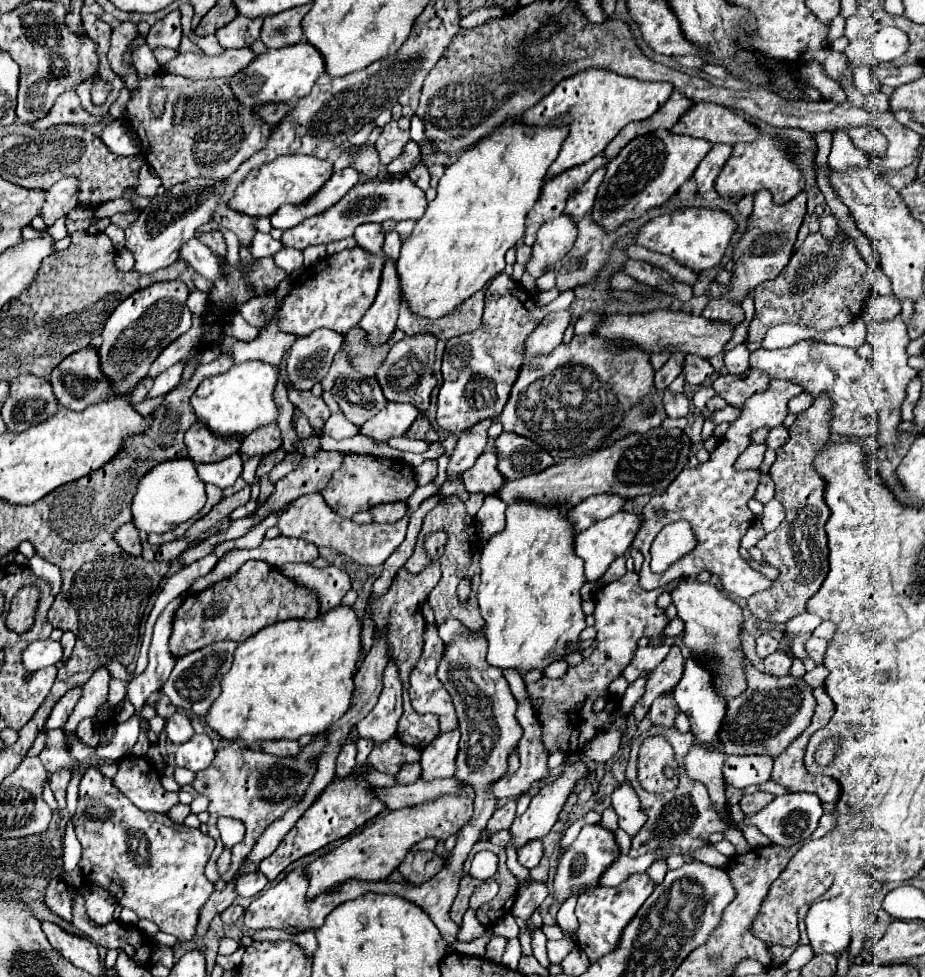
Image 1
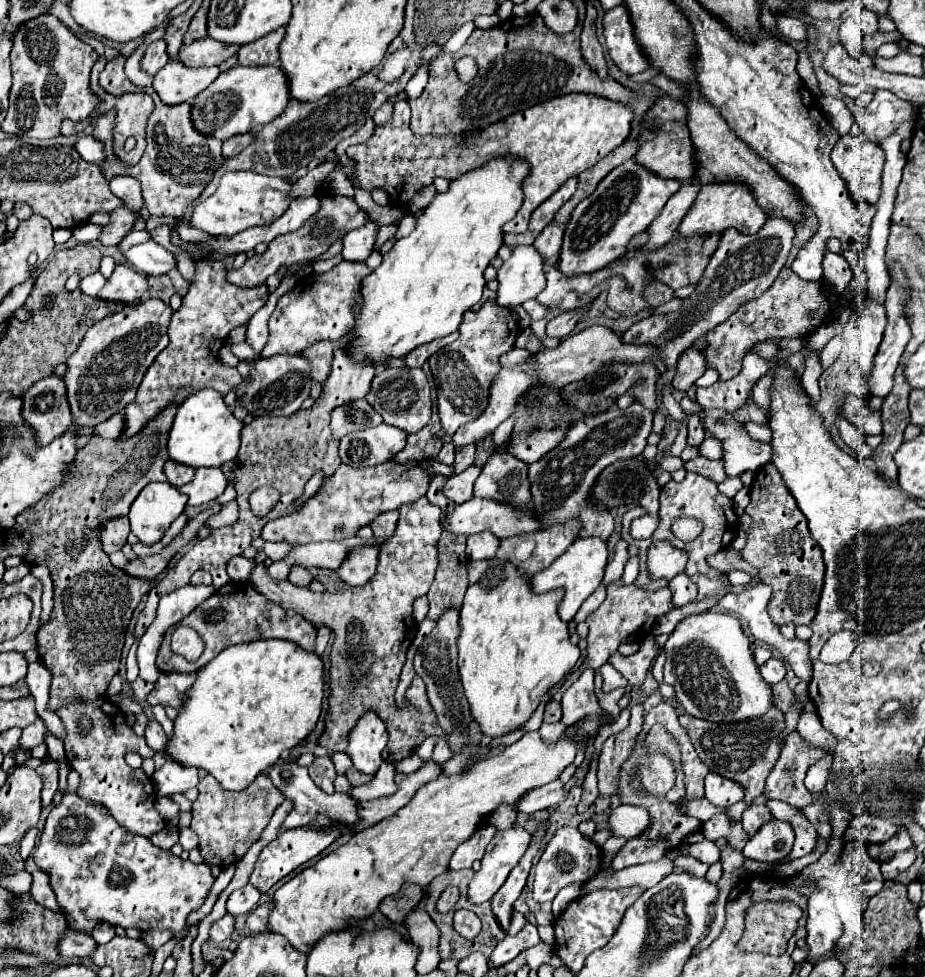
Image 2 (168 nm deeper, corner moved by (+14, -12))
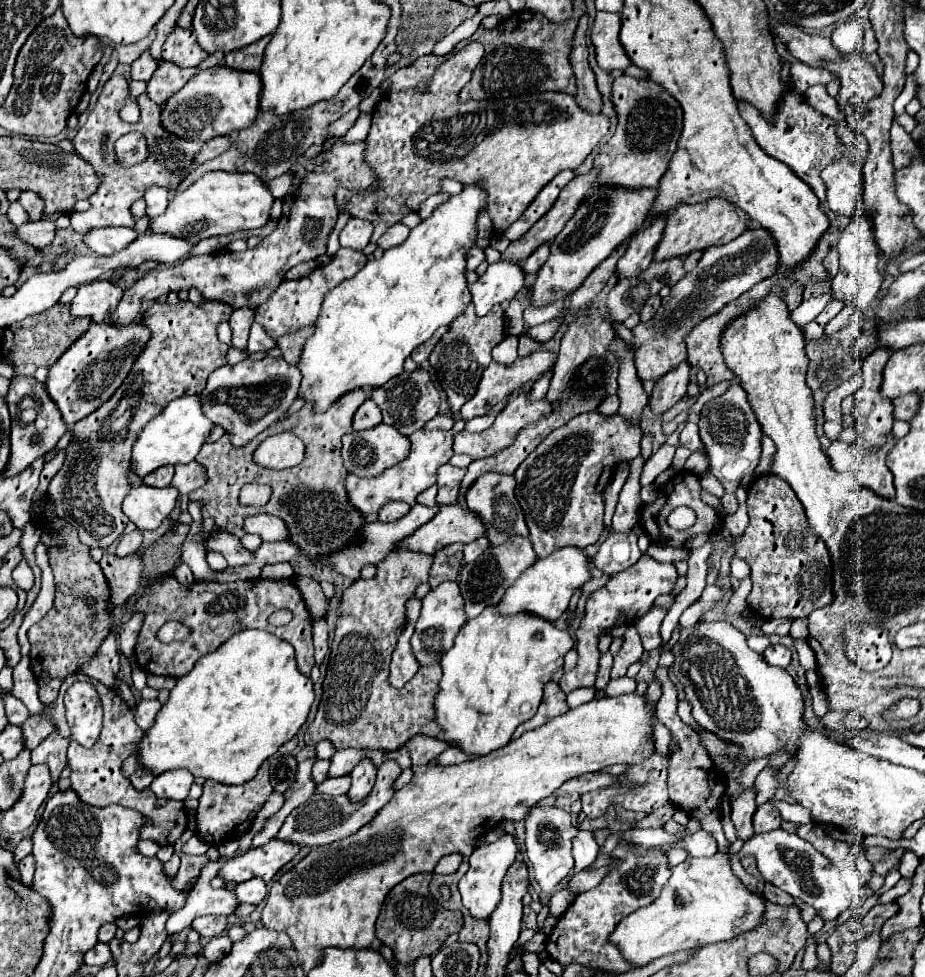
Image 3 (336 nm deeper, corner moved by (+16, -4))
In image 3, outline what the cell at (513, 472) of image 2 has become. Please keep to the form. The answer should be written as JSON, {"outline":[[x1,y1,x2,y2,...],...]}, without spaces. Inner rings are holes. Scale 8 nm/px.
{"outline":[[484,472,466,492,466,504,472,508,472,512,480,512,480,518,484,520,488,528,488,540,492,546,502,544,514,534,528,536,528,528,524,522,524,512,516,500,516,478,514,474,502,474,502,472]]}

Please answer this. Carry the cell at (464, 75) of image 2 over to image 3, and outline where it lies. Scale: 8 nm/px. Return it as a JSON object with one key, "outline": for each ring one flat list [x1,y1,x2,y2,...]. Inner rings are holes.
{"outline":[[468,42,462,50,458,50,454,56,450,56,444,64,440,64,440,68,436,70,436,76,432,80,432,84,428,86,428,90,412,90,412,92,388,92,376,106,374,114,372,114,372,128,370,128,370,134,366,138,366,150,364,150,364,162,376,172,376,182,378,186,374,190,336,190,336,202,338,202,338,208,340,212,342,210,348,210,354,218,364,218,364,220,370,220,374,224,374,234,372,234,372,242,376,242,392,224,400,222,400,218,408,212,418,212,420,204,430,196,430,194,436,194,440,192,438,184,444,176,448,178,454,178,462,184,472,184,472,182,484,182,482,186,488,190,488,214,492,218,492,224,494,224,494,232,502,234,512,222,516,222,522,212,530,206,530,202,536,198,536,194,562,170,576,170,586,158,588,154,598,146,598,142,602,138,608,136,608,130,610,130,610,118,602,112,598,114,592,114,588,110,584,110,578,102,576,102,576,96,572,94,564,94,564,92,534,92,534,94,528,94,528,96,516,96,516,98,504,98,504,100,484,100,484,102,460,102,458,100,458,92,466,85,470,80,474,69,478,65,480,58,482,58,482,46,478,42]]}

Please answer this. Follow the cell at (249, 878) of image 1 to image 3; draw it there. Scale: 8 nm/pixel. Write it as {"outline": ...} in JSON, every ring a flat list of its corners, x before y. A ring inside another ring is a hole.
{"outline":[[252,878,248,882,242,882,236,886,236,898,240,902,246,902,246,904,260,904,264,900,264,896,268,894,268,888,266,888,266,882,260,880,260,878]]}

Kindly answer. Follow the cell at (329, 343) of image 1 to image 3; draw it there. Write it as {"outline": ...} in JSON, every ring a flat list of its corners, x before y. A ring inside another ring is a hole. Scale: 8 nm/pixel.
{"outline":[[266,356,262,360,246,358,234,366,226,364,214,370,212,376,208,378,208,384,202,392,204,412,208,412,208,418,214,424,224,426,224,430,230,434,230,440,236,446,244,446,288,412,288,408,298,396,300,382,302,382,300,370,288,364,282,356,280,358]]}

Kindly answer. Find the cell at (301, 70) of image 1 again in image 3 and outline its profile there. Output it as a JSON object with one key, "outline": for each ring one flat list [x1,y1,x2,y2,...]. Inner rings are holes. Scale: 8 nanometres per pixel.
{"outline":[[218,64,214,68,200,70,194,78,190,78,188,84,166,102,162,120,168,130,176,132,176,136,206,142,214,136,226,136,252,126,260,114,260,94,262,80,258,72,238,72]]}

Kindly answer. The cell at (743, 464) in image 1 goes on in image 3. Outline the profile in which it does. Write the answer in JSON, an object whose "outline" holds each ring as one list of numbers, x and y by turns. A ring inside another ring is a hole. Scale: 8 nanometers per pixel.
{"outline":[[704,474,700,480,702,480,702,486,704,486,706,492,710,492,710,494,714,494,718,498,724,496,724,486,712,474]]}

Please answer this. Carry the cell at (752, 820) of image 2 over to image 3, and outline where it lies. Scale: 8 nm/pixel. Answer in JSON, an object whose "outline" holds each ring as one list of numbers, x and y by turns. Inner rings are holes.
{"outline":[[760,804,754,812,754,830,756,832,770,832,772,828,780,828,782,824,782,818,780,818,780,812,770,804]]}

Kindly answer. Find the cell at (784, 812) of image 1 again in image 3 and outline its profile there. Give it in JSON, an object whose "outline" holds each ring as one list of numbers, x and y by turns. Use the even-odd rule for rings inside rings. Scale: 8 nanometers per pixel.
{"outline":[[782,828,764,832,764,834,754,834,752,838,748,838,744,842,738,856,740,858,754,856,764,880,786,890,788,894,802,900,804,904,810,904,824,922,836,920,850,904,848,890,846,890,842,878,838,876,838,870,830,864,830,860,826,856,816,852,812,844,804,842,796,834,790,834]]}

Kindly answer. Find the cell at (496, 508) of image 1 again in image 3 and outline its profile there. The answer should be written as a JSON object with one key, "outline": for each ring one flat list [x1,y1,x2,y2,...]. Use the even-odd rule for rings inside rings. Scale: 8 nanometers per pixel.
{"outline":[[486,536,468,542,468,544,464,546,464,560,466,560,466,562,474,562,486,548,490,548,490,542,488,542]]}

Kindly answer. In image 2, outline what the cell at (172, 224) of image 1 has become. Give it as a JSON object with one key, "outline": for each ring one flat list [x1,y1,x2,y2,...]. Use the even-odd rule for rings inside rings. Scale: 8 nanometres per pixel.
{"outline":[[118,264,104,288,96,294,96,298,106,302,122,302,126,306,134,306,144,300,148,294,148,282,144,274,134,272,132,268]]}

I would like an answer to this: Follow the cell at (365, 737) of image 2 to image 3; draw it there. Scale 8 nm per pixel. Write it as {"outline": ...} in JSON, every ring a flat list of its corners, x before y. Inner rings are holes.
{"outline":[[364,756,360,760,360,764,352,770,350,776,352,776,352,788,348,790,348,796,350,796,350,800,360,800,360,798,368,796,368,792,374,786,376,766,368,756]]}

